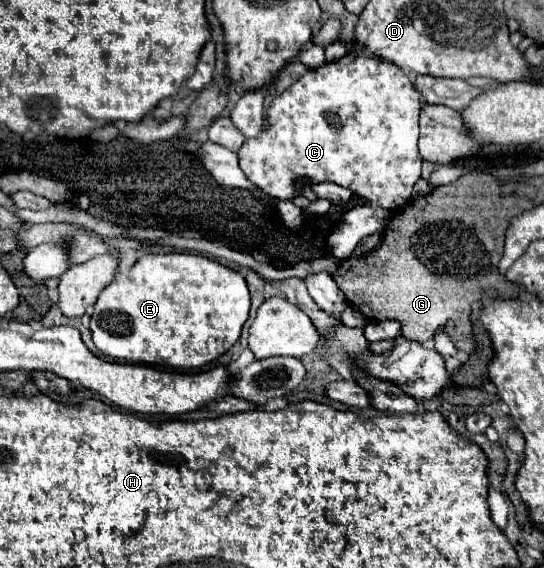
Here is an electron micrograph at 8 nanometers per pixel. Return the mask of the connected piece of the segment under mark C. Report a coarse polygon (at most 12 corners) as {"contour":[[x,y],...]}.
{"contour":[[348,53],[246,139],[276,199],[330,181],[394,211],[420,179],[420,95]]}

